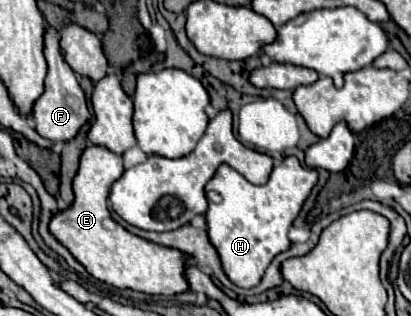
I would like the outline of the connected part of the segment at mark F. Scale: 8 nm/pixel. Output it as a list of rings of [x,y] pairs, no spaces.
[[[45,25],[43,43],[45,43],[45,59],[47,59],[49,69],[47,69],[47,77],[45,77],[45,91],[31,107],[31,119],[35,121],[35,131],[43,139],[69,141],[77,135],[81,125],[85,125],[89,119],[87,101],[85,101],[85,95],[77,83],[73,69],[63,59],[63,51],[59,47],[59,31],[53,29],[51,25]]]

